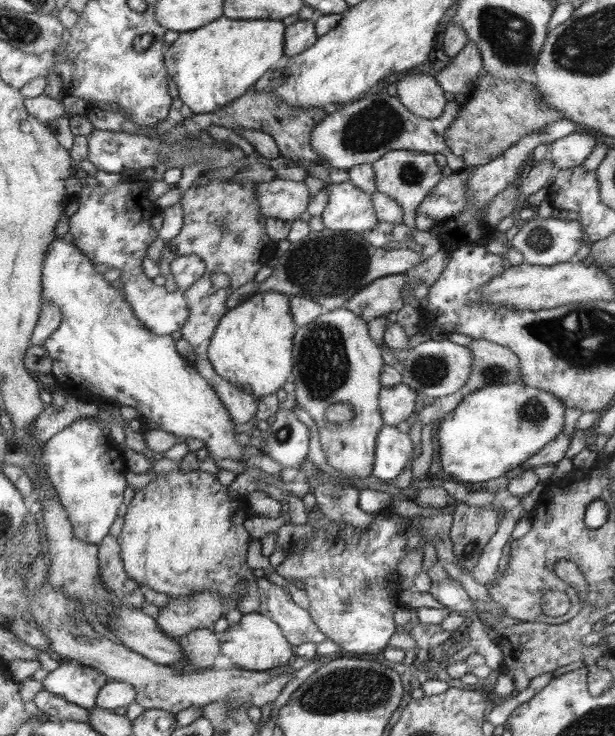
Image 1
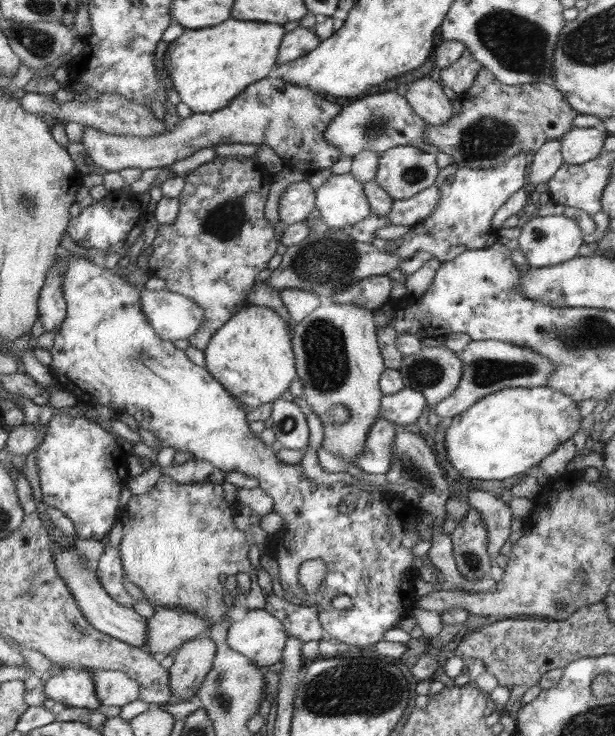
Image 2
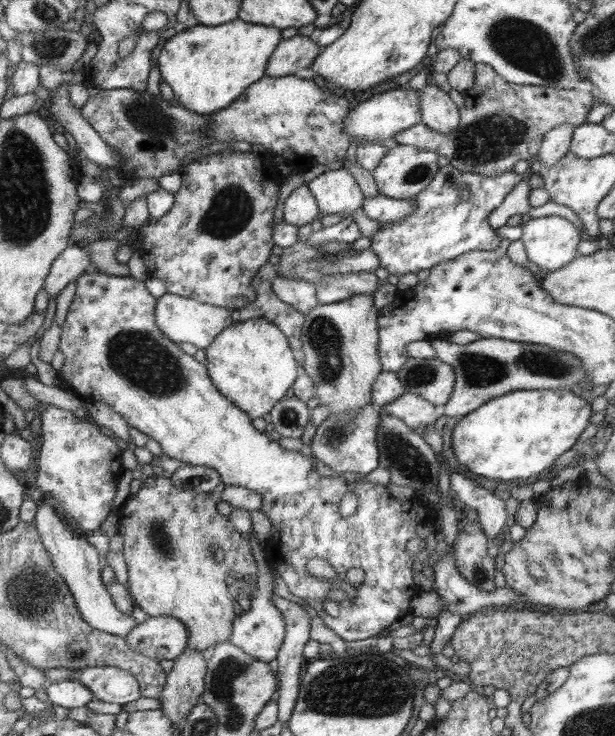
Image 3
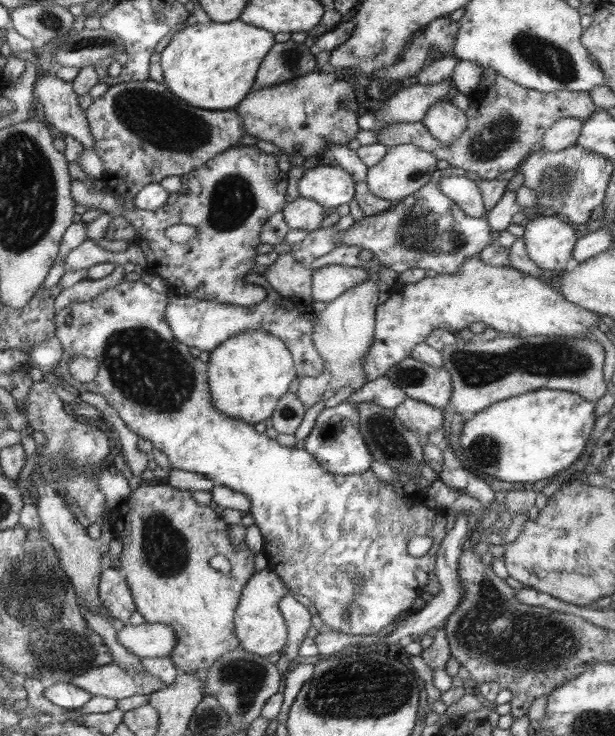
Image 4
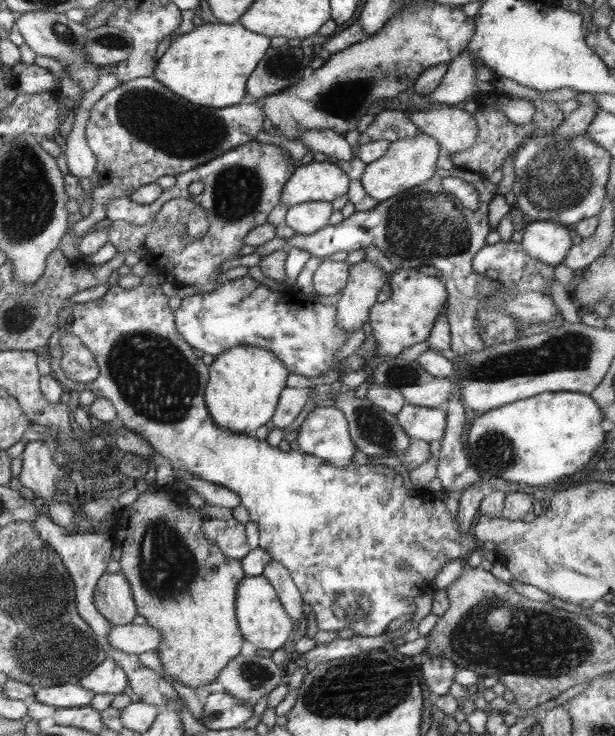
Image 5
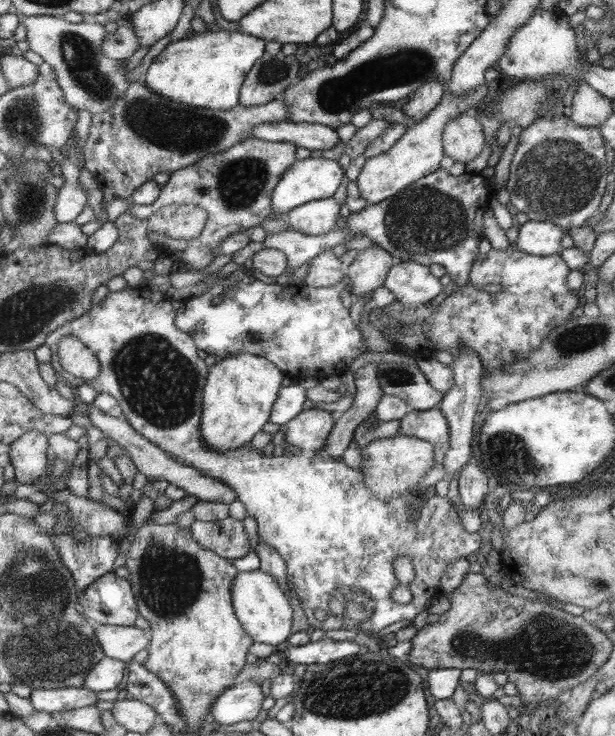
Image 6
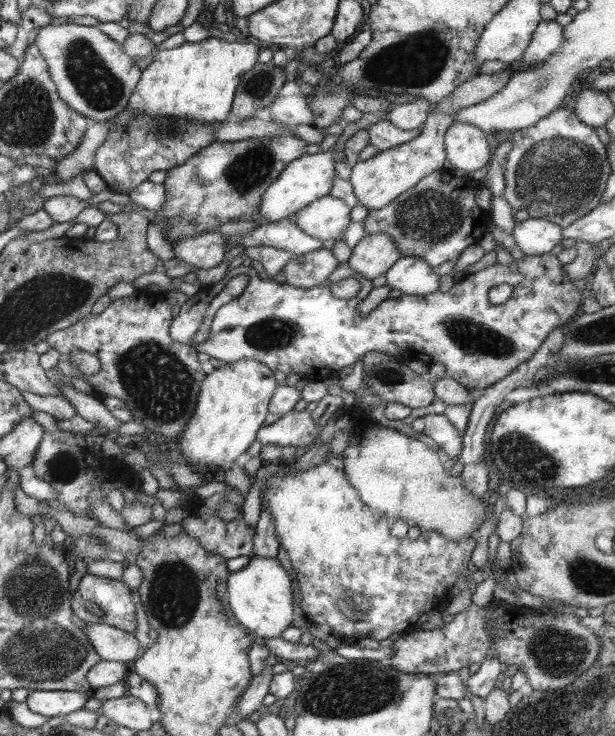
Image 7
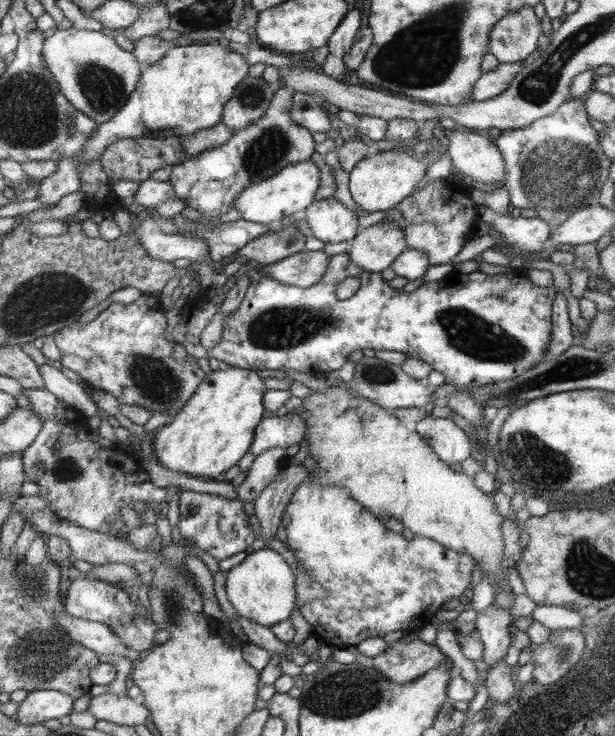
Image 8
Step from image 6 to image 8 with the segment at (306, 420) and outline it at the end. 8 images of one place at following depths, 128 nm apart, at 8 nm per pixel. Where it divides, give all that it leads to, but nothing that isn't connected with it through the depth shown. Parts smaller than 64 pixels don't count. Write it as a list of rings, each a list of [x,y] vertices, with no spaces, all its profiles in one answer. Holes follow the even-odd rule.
[[[296,413],[283,416],[269,414],[255,429],[252,453],[256,456],[270,448],[285,448],[299,444],[306,434],[306,421]]]

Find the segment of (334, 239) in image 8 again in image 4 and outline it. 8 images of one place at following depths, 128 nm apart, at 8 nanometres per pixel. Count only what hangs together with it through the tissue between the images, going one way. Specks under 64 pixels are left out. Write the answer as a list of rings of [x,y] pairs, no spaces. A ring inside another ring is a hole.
[[[300,196],[281,210],[281,214],[290,229],[310,232],[320,228],[324,208],[318,202]]]

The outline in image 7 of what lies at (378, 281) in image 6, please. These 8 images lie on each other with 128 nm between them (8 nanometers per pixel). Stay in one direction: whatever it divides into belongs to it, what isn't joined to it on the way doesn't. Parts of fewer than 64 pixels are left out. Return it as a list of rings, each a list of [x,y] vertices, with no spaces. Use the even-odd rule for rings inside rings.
[[[368,235],[352,249],[353,254],[348,264],[352,270],[358,271],[361,277],[374,280],[385,276],[402,257],[397,247],[390,235]]]

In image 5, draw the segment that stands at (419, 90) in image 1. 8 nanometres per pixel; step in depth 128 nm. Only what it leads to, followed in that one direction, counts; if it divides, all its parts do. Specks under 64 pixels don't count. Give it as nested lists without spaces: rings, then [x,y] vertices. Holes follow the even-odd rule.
[[[436,108],[426,111],[410,111],[412,119],[422,133],[439,140],[445,152],[456,153],[472,148],[478,138],[478,124],[472,114],[462,108]]]

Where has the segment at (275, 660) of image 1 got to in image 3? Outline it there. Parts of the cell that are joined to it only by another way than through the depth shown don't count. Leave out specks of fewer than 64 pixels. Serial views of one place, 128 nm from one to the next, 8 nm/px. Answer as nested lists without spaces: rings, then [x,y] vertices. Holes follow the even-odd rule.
[[[254,530],[250,537],[252,537],[252,555],[256,556],[256,561],[259,562],[259,574],[256,583],[252,586],[253,595],[250,595],[249,600],[245,601],[240,616],[236,618],[235,632],[232,633],[230,641],[256,660],[269,663],[278,657],[283,641],[286,640],[286,619],[274,602],[276,578],[266,562],[266,553],[256,538]]]

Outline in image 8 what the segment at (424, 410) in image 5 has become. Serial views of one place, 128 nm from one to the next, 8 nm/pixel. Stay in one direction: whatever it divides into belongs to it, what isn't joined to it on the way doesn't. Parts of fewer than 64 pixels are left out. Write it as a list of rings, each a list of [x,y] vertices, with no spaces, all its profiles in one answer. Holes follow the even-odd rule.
[[[426,415],[412,428],[427,440],[436,454],[448,465],[472,456],[473,442],[452,419]]]

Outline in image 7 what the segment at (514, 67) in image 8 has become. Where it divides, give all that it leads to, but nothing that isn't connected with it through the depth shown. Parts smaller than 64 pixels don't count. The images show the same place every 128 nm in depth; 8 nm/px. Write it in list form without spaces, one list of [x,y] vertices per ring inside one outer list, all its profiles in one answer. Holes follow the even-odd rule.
[[[507,66],[502,72],[494,74],[480,73],[476,75],[476,78],[464,81],[459,88],[456,88],[452,96],[448,96],[444,98],[444,101],[435,104],[436,109],[424,121],[424,124],[421,126],[422,131],[412,140],[379,151],[373,158],[364,161],[359,160],[354,163],[354,166],[351,168],[349,181],[359,203],[368,210],[384,209],[386,206],[391,205],[404,191],[418,185],[424,177],[440,171],[440,168],[446,162],[447,153],[444,152],[444,134],[447,134],[446,130],[451,128],[454,114],[460,108],[468,108],[468,106],[480,104],[480,102],[484,102],[484,100],[488,100],[488,98],[500,92],[504,85],[511,80],[514,70],[514,67]]]

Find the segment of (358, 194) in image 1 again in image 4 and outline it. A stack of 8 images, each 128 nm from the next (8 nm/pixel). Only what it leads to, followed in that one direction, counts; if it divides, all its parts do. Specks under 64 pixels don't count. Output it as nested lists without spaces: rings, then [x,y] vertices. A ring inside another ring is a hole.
[[[311,163],[305,167],[304,174],[298,182],[298,191],[303,198],[310,198],[318,202],[321,206],[326,206],[328,209],[334,210],[338,206],[349,204],[355,199],[355,179],[343,167]]]

